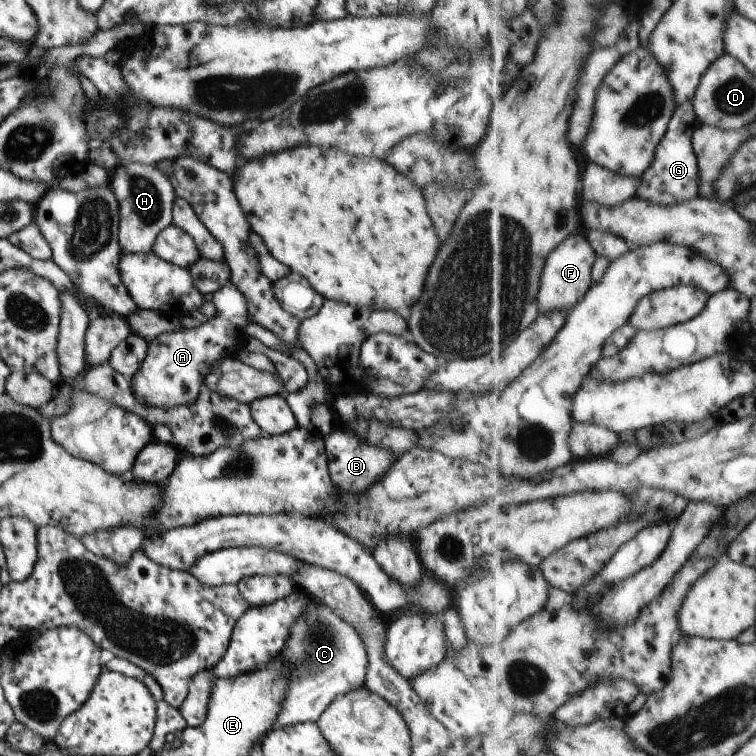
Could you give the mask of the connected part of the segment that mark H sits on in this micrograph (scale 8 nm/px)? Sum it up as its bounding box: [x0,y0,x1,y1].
[110,162,175,253]

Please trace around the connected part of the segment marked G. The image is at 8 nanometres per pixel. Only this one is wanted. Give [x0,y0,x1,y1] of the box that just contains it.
[637,100,701,207]

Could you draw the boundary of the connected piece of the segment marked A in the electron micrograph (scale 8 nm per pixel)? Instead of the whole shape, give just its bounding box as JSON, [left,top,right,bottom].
[131,282,251,408]

